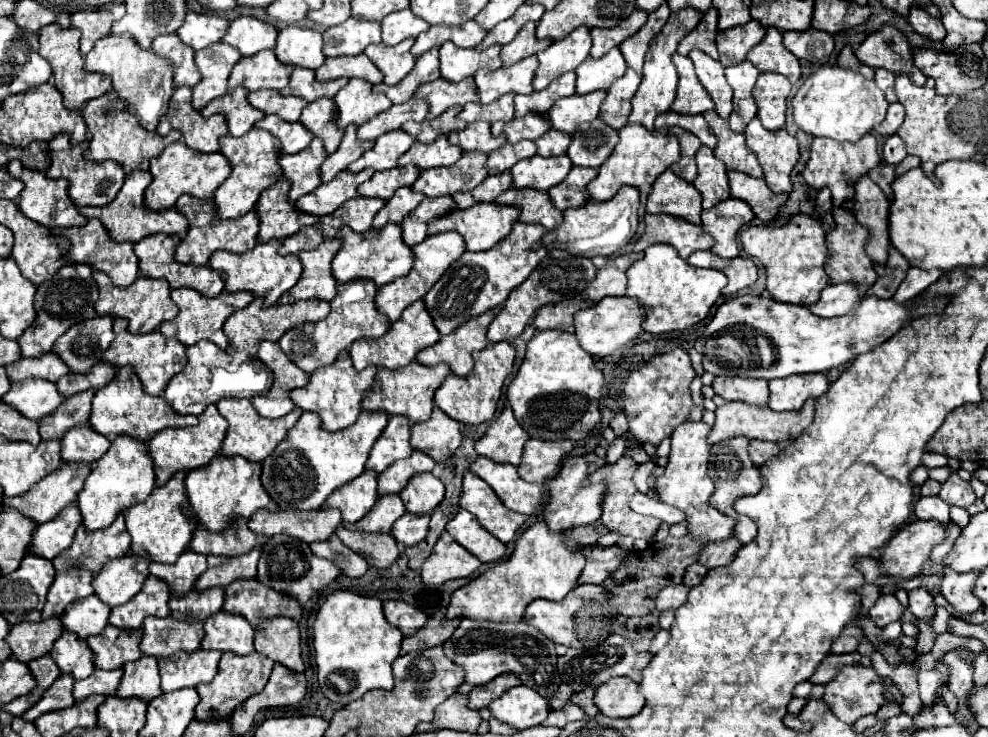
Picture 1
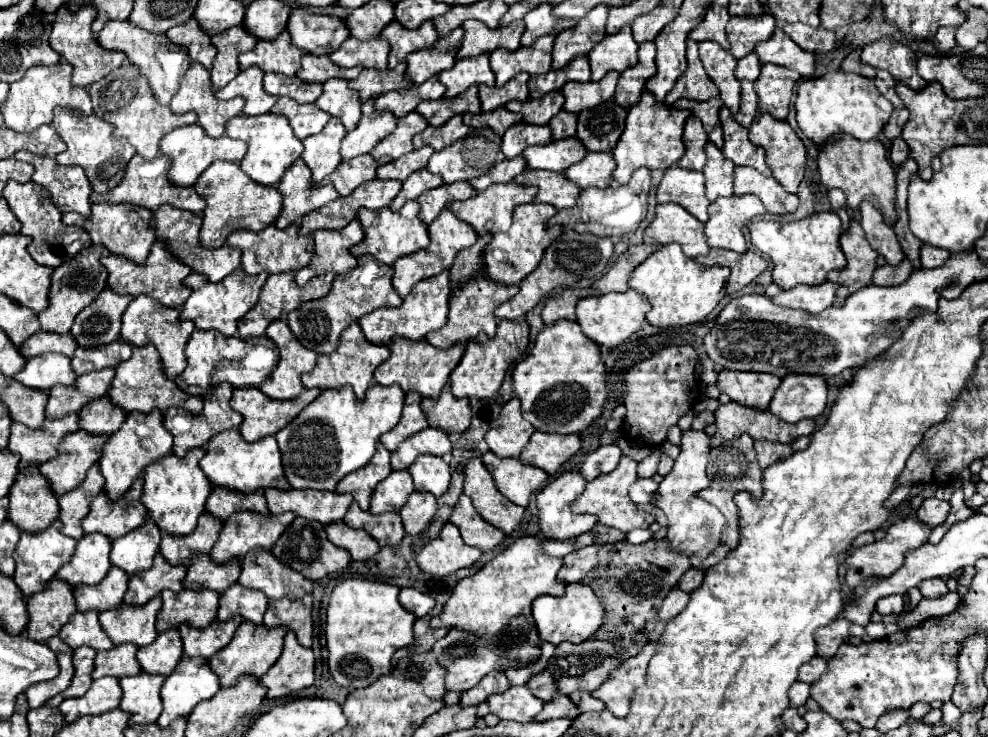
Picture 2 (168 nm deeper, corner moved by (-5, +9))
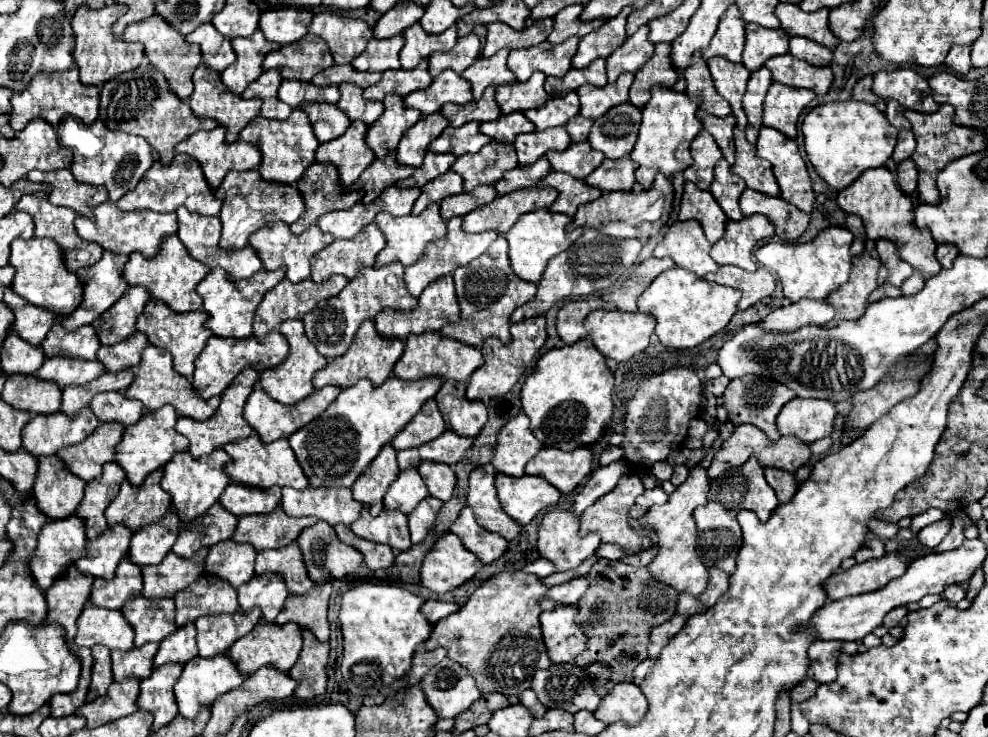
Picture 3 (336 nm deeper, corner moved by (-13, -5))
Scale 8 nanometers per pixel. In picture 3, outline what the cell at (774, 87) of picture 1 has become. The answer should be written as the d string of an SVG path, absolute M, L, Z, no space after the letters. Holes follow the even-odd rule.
M774 82L764 100L764 126L780 130L788 138L796 138L798 116L814 96L812 90L790 88Z

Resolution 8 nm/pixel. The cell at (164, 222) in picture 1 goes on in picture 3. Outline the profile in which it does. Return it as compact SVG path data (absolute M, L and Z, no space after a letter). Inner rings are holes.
M186 158L186 164L172 164L172 166L162 166L160 162L154 162L154 166L144 174L144 178L138 182L138 186L124 194L116 206L124 212L130 210L152 210L152 212L174 212L178 206L184 206L192 210L194 214L204 214L204 216L216 216L220 212L222 202L214 196L214 192L208 188L204 182L200 166L192 160Z

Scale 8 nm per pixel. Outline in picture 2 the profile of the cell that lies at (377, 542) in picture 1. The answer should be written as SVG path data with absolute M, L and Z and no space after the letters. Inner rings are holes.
M356 502L350 504L344 522L352 528L366 530L372 538L376 538L380 544L394 546L404 538L404 528L398 512L384 512L384 514L370 514L368 510L360 510Z

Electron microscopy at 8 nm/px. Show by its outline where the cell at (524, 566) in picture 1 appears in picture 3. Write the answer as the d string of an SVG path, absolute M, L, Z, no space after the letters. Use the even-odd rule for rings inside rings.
M504 570L482 582L482 586L474 590L474 594L460 610L434 624L432 636L426 640L426 650L436 650L438 646L446 648L452 660L460 662L474 674L476 684L482 692L502 692L506 696L520 696L526 688L530 688L532 674L536 670L546 670L552 664L542 640L538 616L544 610L554 610L558 604L550 598L544 598L546 592L548 586L542 584L538 576L526 574L522 570Z

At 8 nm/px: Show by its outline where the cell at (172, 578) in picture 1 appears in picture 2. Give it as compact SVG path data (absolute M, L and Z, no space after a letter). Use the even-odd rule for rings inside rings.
M204 512L198 518L198 526L194 532L186 536L166 536L162 534L160 554L170 564L190 564L194 554L206 554L212 550L212 544L218 540L222 524L216 516Z

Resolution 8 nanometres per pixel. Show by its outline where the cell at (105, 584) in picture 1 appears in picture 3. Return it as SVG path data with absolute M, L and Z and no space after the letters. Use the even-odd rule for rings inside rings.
M170 510L160 522L152 526L144 526L142 530L132 534L128 560L132 560L136 566L154 566L164 560L164 556L172 550L176 542L176 534L180 528L180 520Z

